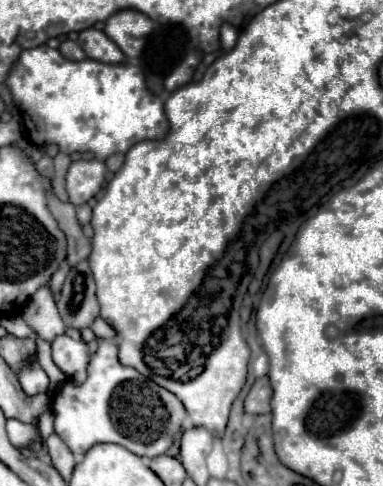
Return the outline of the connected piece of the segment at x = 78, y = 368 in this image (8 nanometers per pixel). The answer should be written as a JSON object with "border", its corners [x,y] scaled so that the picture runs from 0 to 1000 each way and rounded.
{"border":[[[157,689],[136,702],[136,739],[167,763],[167,772],[198,788],[219,784],[225,751],[235,743],[219,702],[198,702],[178,689]]]}

